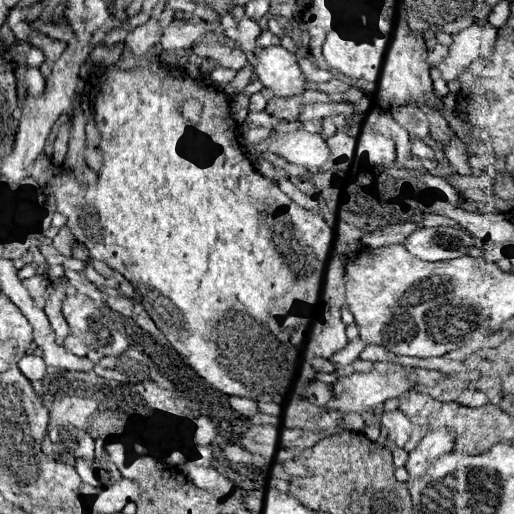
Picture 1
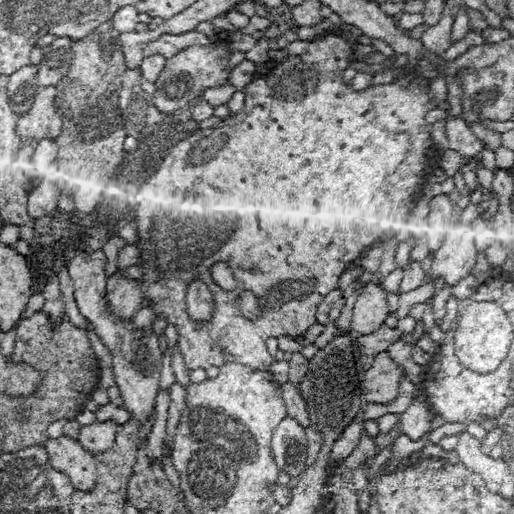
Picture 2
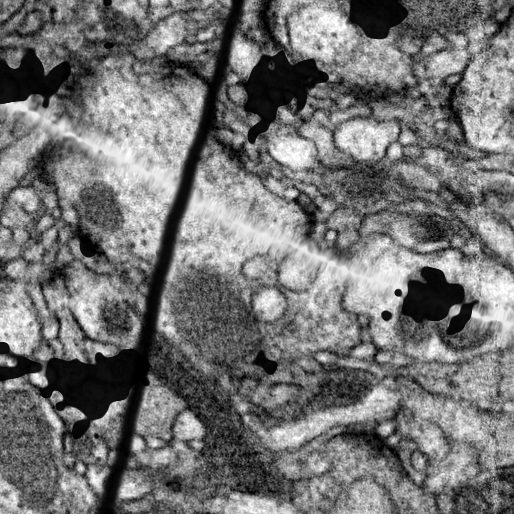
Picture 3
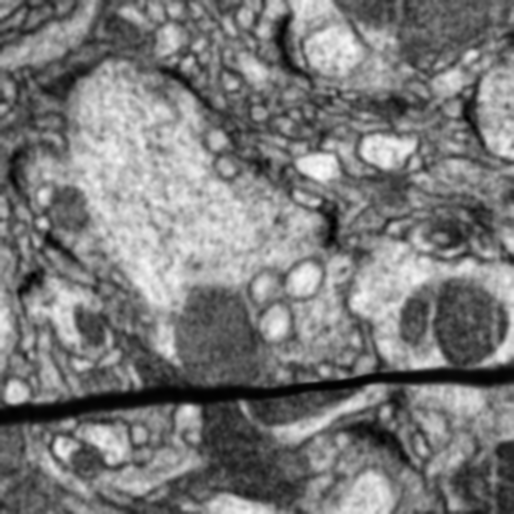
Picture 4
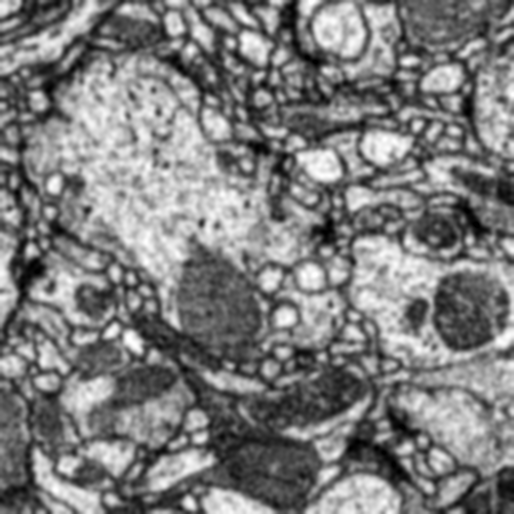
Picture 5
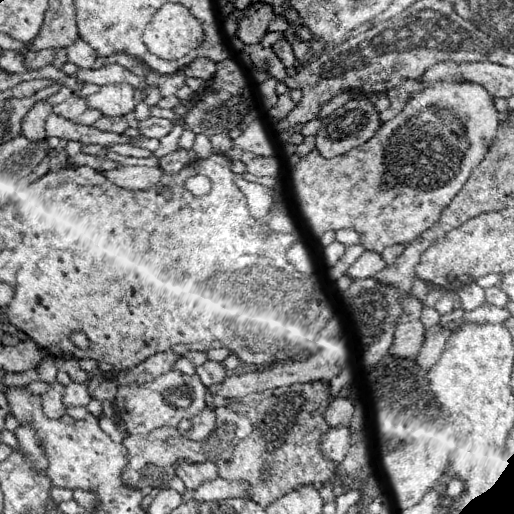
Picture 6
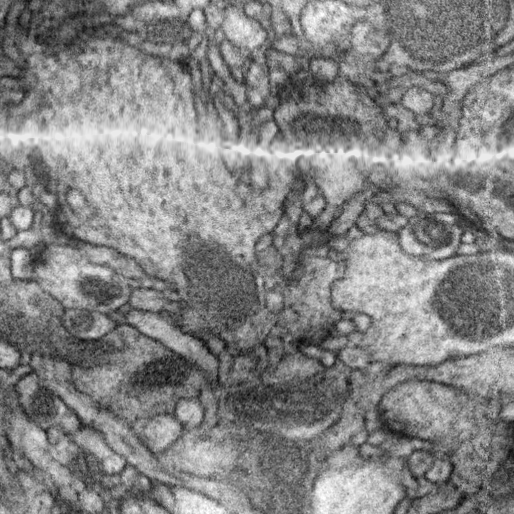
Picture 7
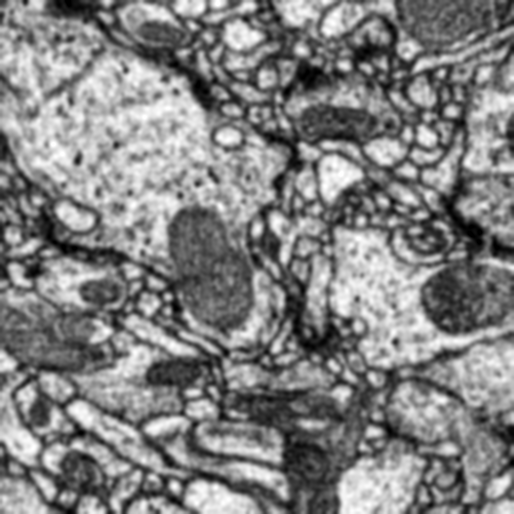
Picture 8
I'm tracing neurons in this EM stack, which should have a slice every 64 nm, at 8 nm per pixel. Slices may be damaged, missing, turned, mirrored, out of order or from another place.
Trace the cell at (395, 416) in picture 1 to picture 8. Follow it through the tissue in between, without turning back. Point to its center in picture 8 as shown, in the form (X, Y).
(446, 481)

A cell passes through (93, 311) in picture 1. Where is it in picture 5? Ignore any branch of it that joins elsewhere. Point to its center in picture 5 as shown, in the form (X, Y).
(84, 298)

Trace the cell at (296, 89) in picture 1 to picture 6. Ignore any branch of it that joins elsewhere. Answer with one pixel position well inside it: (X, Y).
(115, 100)

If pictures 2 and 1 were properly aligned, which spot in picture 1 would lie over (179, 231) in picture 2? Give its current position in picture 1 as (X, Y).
(247, 356)

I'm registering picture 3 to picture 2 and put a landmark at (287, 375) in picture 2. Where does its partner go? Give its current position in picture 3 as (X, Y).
(352, 234)

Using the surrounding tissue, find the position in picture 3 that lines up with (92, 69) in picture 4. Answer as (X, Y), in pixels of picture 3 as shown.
(94, 67)

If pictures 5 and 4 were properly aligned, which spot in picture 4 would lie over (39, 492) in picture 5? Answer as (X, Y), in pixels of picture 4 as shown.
(35, 474)

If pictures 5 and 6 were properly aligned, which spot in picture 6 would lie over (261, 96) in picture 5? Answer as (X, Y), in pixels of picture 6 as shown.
(159, 130)

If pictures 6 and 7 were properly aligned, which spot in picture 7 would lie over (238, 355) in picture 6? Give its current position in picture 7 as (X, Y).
(174, 304)

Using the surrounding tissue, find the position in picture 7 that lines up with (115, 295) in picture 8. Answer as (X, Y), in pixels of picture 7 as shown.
(120, 291)

